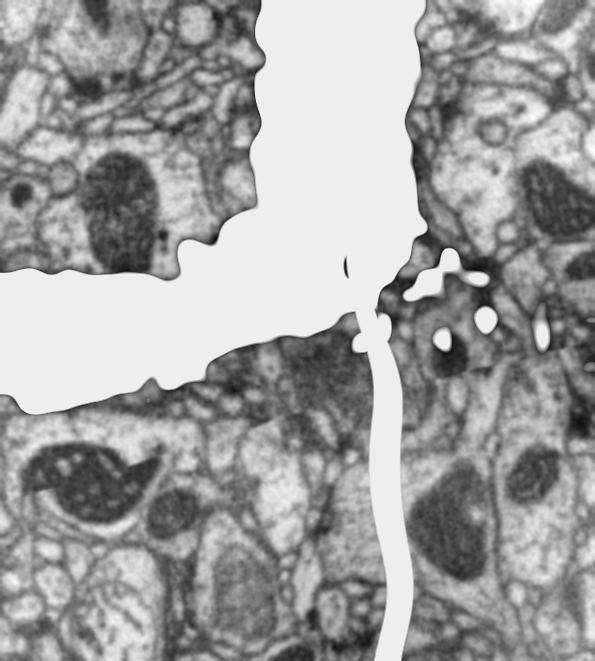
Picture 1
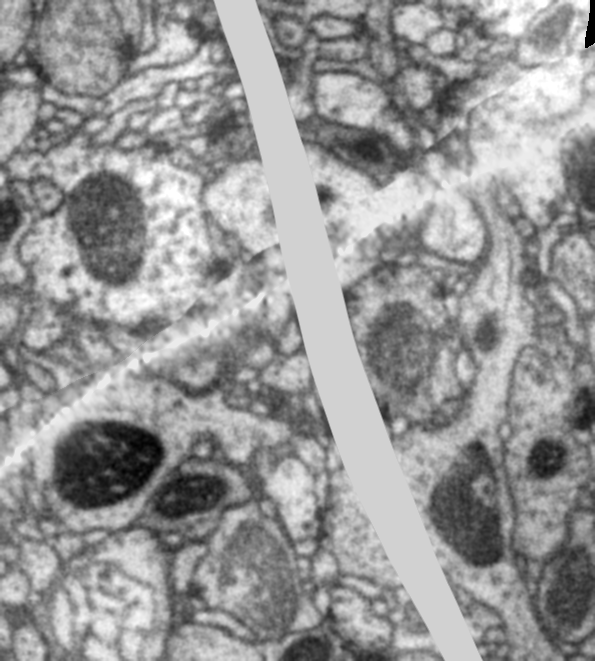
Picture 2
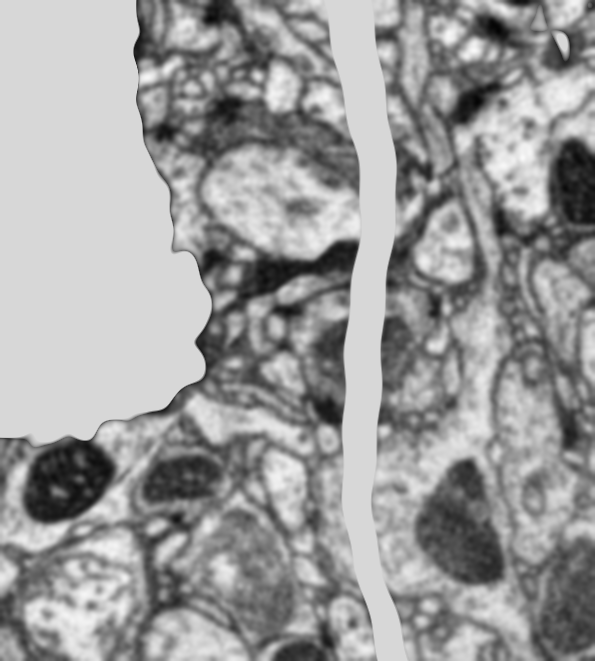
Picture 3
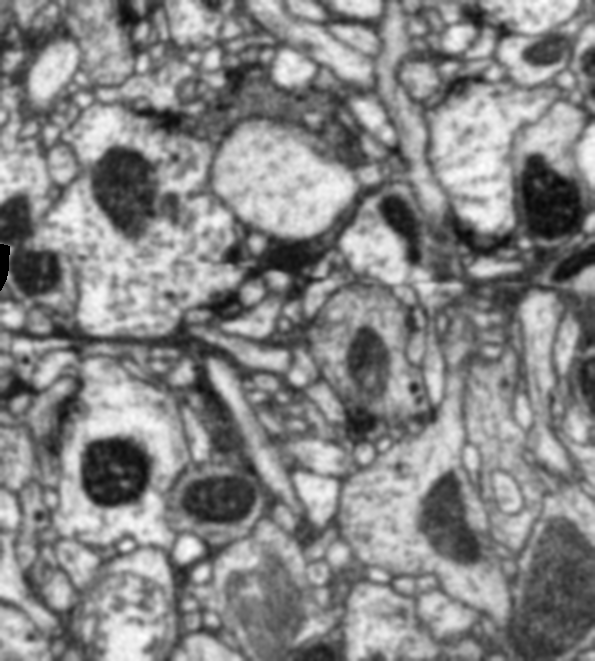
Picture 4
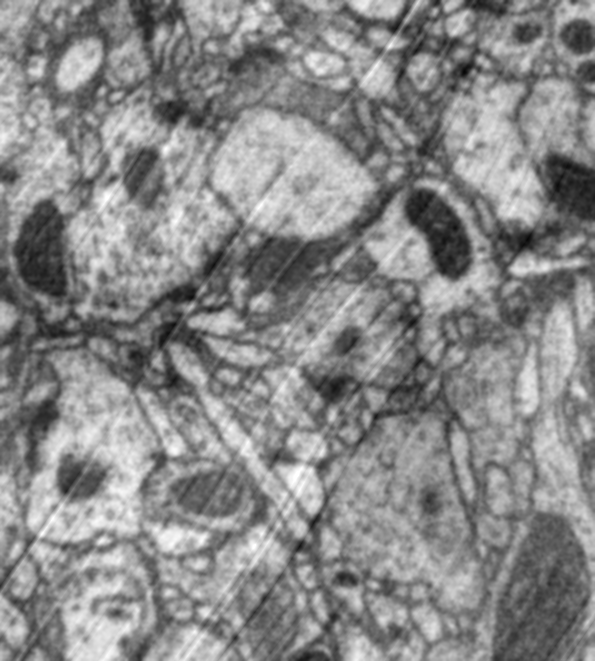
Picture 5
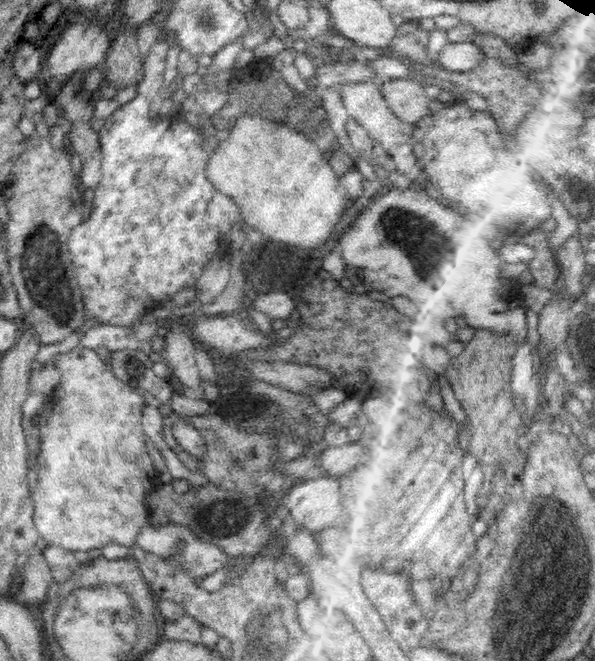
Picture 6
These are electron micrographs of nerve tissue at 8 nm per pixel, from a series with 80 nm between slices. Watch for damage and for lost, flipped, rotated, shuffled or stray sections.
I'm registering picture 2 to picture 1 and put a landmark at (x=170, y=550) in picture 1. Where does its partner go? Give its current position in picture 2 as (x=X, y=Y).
(x=178, y=530)

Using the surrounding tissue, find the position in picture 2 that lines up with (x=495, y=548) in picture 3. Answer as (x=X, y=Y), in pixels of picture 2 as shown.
(x=498, y=529)

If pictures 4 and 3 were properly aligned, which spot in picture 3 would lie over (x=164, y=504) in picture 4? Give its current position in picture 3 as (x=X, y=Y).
(x=136, y=485)

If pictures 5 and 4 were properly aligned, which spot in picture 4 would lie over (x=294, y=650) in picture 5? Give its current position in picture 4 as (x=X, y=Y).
(x=296, y=649)

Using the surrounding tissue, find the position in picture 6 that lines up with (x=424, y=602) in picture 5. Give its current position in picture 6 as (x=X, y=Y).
(x=419, y=586)

